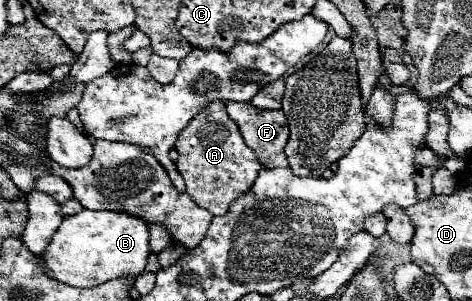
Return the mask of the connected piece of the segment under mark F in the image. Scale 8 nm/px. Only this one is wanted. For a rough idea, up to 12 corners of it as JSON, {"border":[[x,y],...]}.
{"border":[[227,101],[227,113],[263,167],[289,167],[281,109]]}

